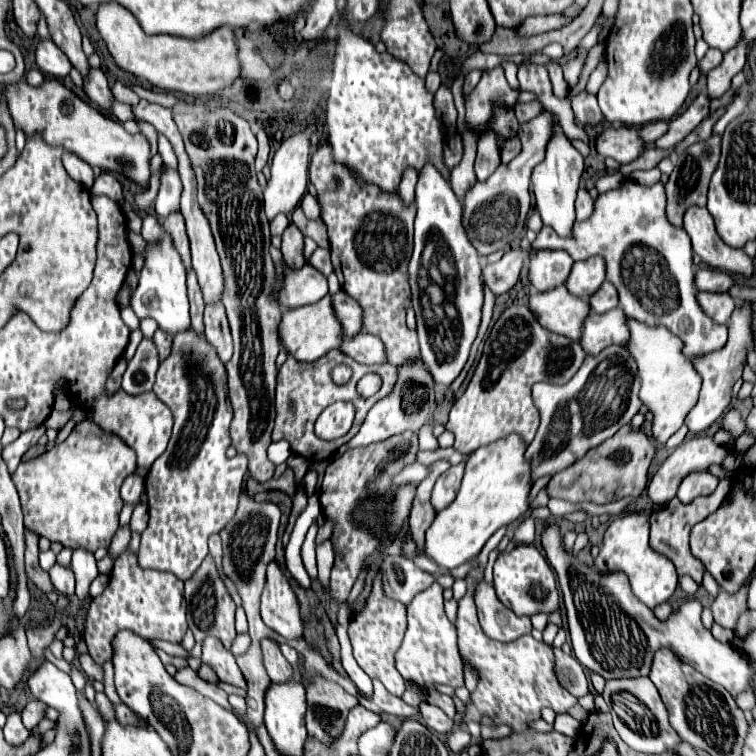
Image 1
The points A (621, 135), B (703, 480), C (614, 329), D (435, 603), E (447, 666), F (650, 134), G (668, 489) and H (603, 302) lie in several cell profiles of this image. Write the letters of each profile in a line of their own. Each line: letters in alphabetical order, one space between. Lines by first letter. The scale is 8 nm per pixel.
A
B
C
D E
F
G
H

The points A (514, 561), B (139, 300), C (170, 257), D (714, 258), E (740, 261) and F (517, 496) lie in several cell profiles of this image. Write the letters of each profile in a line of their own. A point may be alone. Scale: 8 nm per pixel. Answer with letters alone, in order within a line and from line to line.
A
B C
D E
F

